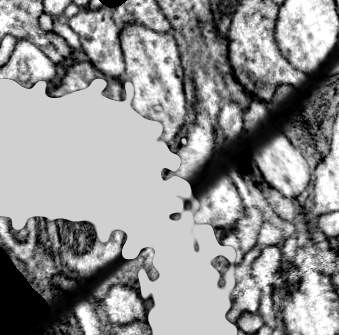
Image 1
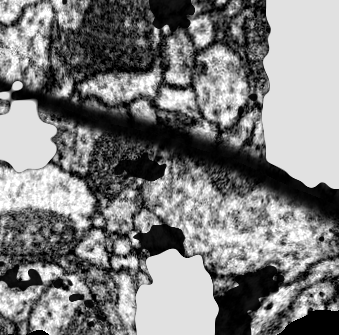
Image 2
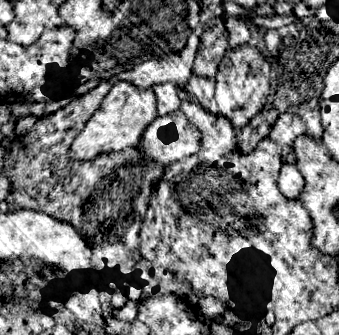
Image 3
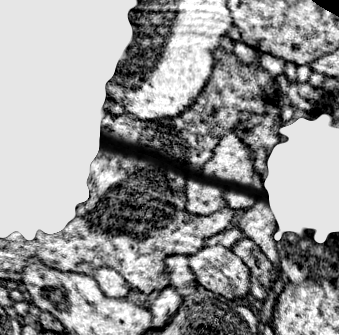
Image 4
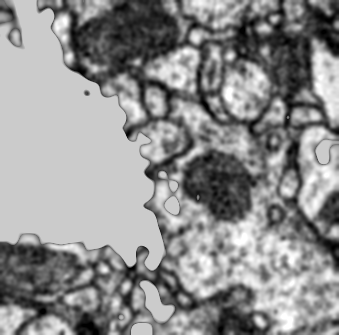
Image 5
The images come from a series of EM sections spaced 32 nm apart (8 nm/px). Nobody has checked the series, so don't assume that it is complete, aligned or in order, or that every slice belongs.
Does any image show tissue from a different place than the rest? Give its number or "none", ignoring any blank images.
1

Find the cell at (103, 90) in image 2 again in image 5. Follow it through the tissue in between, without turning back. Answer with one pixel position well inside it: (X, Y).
(176, 72)

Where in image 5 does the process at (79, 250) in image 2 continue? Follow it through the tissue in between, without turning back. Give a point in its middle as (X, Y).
(86, 299)

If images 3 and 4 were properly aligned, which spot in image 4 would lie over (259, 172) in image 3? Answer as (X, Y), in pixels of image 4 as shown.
(137, 260)

